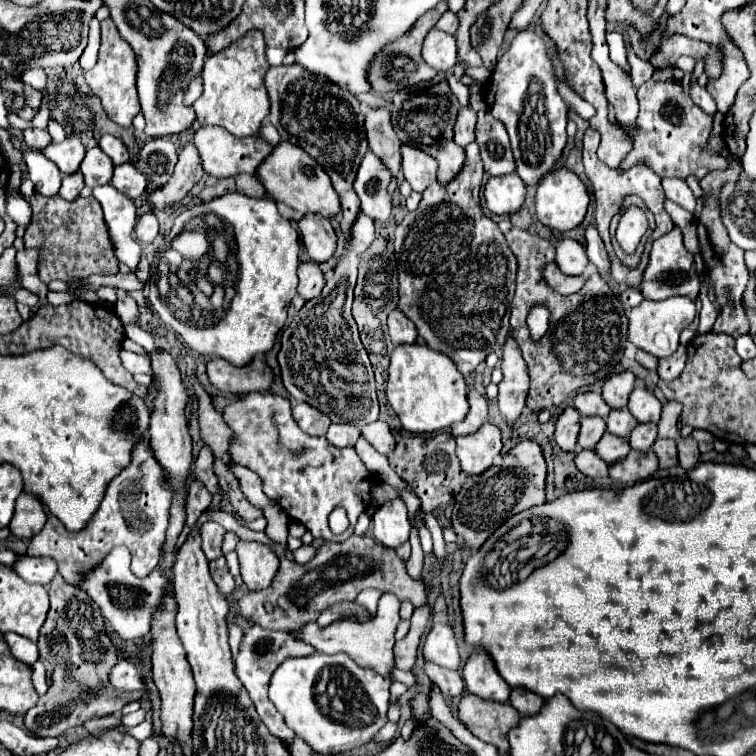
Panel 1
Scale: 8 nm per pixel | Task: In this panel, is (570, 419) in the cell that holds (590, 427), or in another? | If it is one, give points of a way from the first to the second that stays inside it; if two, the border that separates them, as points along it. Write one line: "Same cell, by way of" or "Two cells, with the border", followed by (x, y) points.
Two cells, with the border (578, 449), (577, 438), (579, 435), (582, 417)

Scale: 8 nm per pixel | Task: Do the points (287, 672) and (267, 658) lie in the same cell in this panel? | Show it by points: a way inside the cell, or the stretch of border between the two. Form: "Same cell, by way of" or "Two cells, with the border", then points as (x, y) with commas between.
Two cells, with the border (295, 737), (294, 730), (285, 724), (284, 716), (275, 708), (274, 703), (269, 700), (269, 684), (274, 671), (284, 659), (308, 656), (315, 652)

